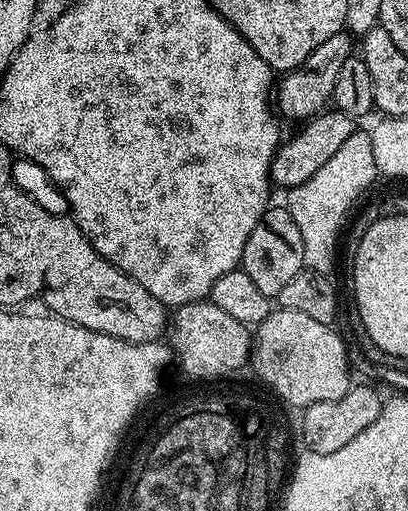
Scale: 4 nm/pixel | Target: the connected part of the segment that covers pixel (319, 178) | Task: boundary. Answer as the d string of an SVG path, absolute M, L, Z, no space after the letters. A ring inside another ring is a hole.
M357 131L345 139L345 144L325 162L325 167L321 167L317 175L313 175L313 179L293 187L286 194L285 207L301 231L303 263L306 268L315 273L334 274L339 245L341 249L341 234L349 221L347 212L356 208L355 200L374 183L375 177L377 170L370 132Z

